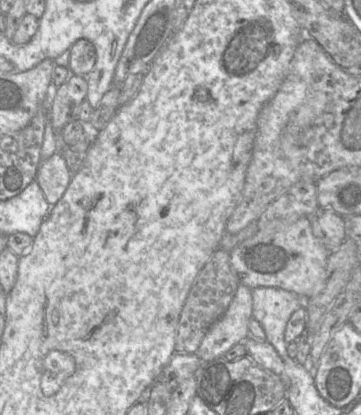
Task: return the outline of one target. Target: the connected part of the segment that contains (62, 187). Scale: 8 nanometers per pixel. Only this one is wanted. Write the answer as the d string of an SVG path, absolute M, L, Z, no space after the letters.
M55 153L47 160L41 162L36 181L43 190L50 206L56 205L66 192L72 174L65 159L60 153Z

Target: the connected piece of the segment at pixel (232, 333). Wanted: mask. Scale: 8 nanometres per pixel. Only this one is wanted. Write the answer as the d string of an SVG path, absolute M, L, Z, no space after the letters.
M239 283L226 312L212 325L203 337L196 355L202 362L209 362L248 338L252 318L252 289Z

